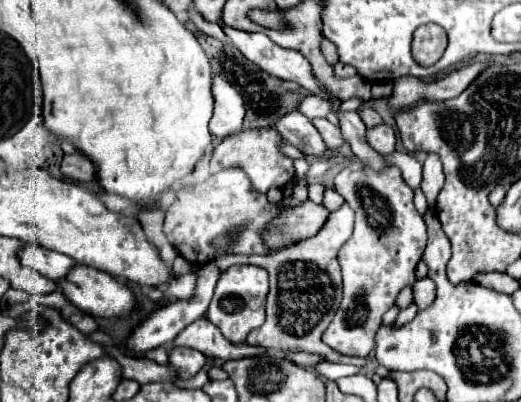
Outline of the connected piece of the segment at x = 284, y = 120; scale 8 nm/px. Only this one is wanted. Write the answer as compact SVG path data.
M300 111L288 113L284 117L280 117L274 123L276 131L282 133L282 139L292 143L294 147L298 147L304 155L308 157L326 157L326 143L320 137L318 129L314 129L312 121L306 119Z

